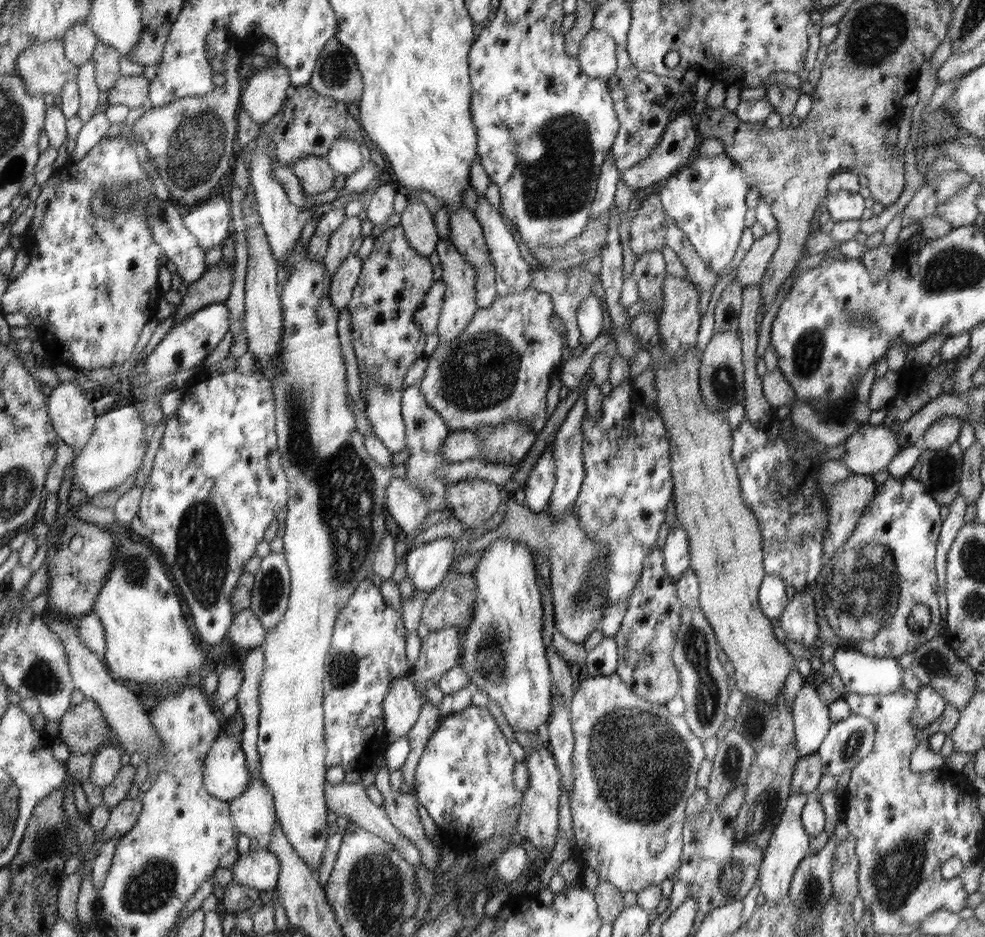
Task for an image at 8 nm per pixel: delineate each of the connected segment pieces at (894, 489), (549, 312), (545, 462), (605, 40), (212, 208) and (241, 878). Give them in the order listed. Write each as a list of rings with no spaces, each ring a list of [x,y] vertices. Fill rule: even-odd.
[[[890,475],[882,485],[877,486],[875,497],[860,517],[859,525],[856,526],[850,541],[822,565],[822,572],[813,590],[813,601],[822,640],[827,639],[834,643],[836,649],[852,647],[865,655],[898,659],[906,652],[913,652],[923,642],[938,637],[941,617],[934,554],[942,522],[941,504],[926,492],[921,482],[909,476],[893,478]],[[916,604],[925,604],[929,608],[930,628],[926,630],[928,634],[916,634],[916,638],[908,638],[914,634],[912,630],[908,632],[904,624]]]
[[[530,288],[522,293],[512,294],[508,297],[497,296],[492,306],[479,308],[475,312],[471,324],[468,325],[468,328],[460,334],[459,337],[453,338],[450,342],[440,342],[433,355],[426,357],[428,367],[422,381],[418,382],[418,386],[420,391],[423,391],[423,395],[426,396],[427,403],[430,404],[432,408],[435,408],[440,416],[443,416],[448,428],[451,428],[451,431],[467,429],[473,432],[474,430],[480,430],[480,428],[504,426],[507,425],[508,422],[520,422],[520,424],[524,424],[528,430],[532,430],[532,432],[536,434],[541,433],[544,424],[546,424],[546,420],[548,420],[548,414],[546,414],[546,392],[548,392],[548,388],[550,388],[550,378],[556,374],[556,370],[558,370],[558,366],[560,366],[560,362],[562,362],[562,346],[566,343],[564,336],[556,332],[550,322],[553,314],[555,314],[554,301],[551,295],[546,294],[544,291]]]
[[[548,443],[538,463],[534,464],[526,483],[522,486],[525,492],[525,505],[532,512],[546,510],[548,500],[555,487],[556,466],[552,456],[553,443]]]
[[[592,28],[580,44],[577,59],[590,78],[607,81],[618,68],[618,44],[608,33]]]
[[[218,195],[182,208],[182,218],[186,228],[205,251],[223,246],[226,238],[231,236],[232,232],[227,227],[233,219],[230,204]]]
[[[259,849],[242,855],[232,866],[234,882],[254,890],[273,890],[282,877],[282,863],[279,855],[271,850]]]

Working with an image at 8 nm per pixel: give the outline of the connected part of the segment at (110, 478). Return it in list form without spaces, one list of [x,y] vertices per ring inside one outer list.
[[[133,405],[122,406],[102,414],[96,422],[96,431],[84,449],[77,451],[74,458],[72,484],[79,486],[87,497],[101,494],[122,486],[134,472],[138,472],[146,452],[144,442],[144,420]]]

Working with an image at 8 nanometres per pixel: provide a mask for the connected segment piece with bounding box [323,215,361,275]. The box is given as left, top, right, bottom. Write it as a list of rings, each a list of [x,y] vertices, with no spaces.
[[[352,216],[346,219],[331,235],[328,241],[327,253],[323,262],[326,262],[327,270],[333,275],[336,269],[350,254],[352,242],[360,236],[361,221]]]

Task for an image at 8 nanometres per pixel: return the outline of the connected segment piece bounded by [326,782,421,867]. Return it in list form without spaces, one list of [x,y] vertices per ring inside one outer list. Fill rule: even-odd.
[[[326,783],[327,805],[330,807],[334,816],[346,816],[350,822],[362,826],[364,830],[370,830],[372,834],[379,835],[380,838],[388,838],[391,845],[407,859],[408,865],[414,867],[421,864],[421,854],[419,848],[404,835],[398,832],[398,829],[390,822],[389,816],[383,806],[378,806],[366,795],[366,787],[362,783],[330,784]]]

